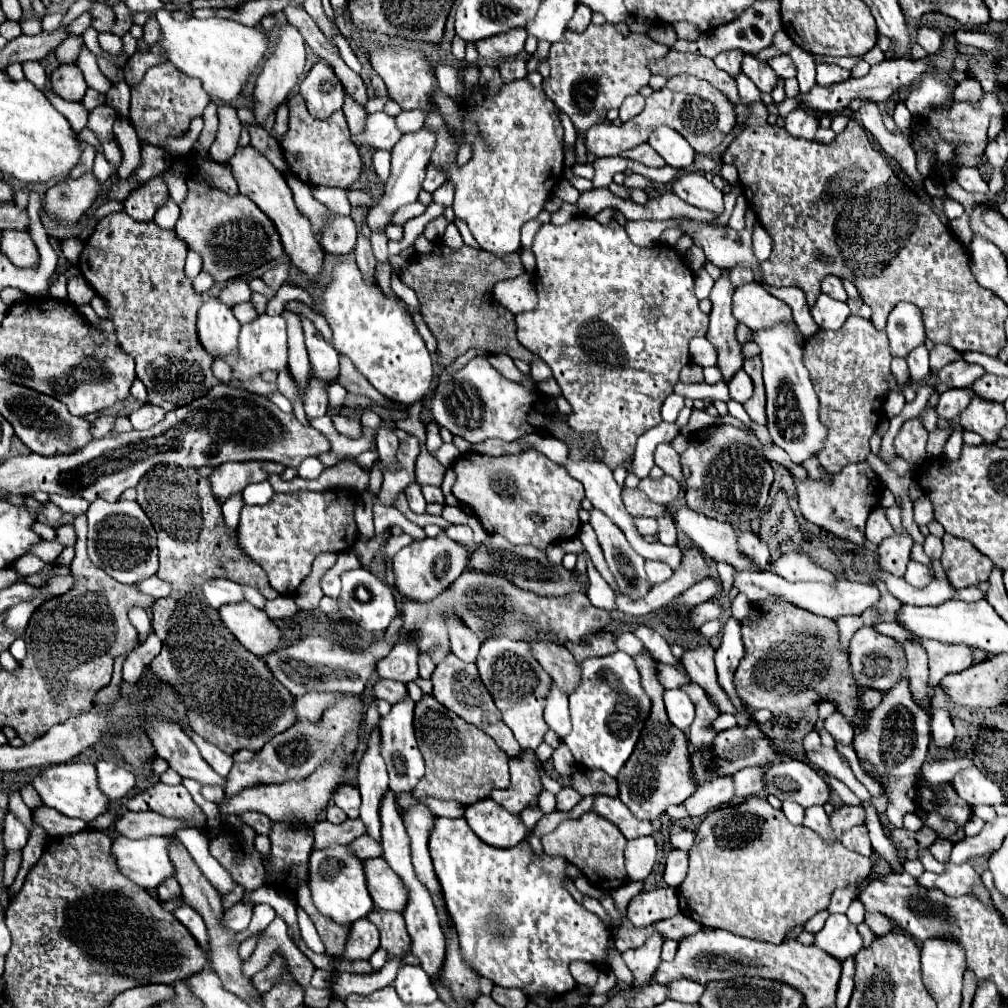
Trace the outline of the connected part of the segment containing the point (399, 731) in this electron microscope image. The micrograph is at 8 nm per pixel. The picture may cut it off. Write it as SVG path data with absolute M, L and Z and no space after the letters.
M406 694L406 698L402 702L392 704L390 712L386 716L382 716L380 722L378 722L378 728L380 728L380 754L382 754L384 762L388 764L390 790L394 790L394 792L410 792L424 774L424 762L422 762L422 754L416 746L412 720L414 720L414 700Z

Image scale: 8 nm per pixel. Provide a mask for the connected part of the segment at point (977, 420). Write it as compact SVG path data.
M978 394L972 396L970 406L960 414L962 428L980 434L986 444L998 440L998 432L1004 428L1004 422L1006 422L1004 406L1000 402L978 398Z

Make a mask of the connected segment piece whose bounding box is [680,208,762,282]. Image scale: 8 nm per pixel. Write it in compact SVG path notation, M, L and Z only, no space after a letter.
M748 208L745 212L745 228L742 232L730 230L730 228L710 228L704 224L694 224L690 220L682 220L682 232L690 234L694 238L694 244L698 244L706 260L716 264L718 268L732 268L736 264L750 266L754 270L756 282L760 280L760 266L752 252L752 230L757 218L754 211Z

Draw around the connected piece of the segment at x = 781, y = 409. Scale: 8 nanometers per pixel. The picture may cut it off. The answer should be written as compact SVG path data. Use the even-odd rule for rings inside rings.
M778 322L766 330L754 330L752 342L758 344L760 360L764 366L762 374L766 386L768 432L774 444L786 450L792 462L800 464L822 450L826 426L818 418L818 396L802 362L802 346L798 346L798 338L794 338L794 334L794 326L782 326L782 322Z

